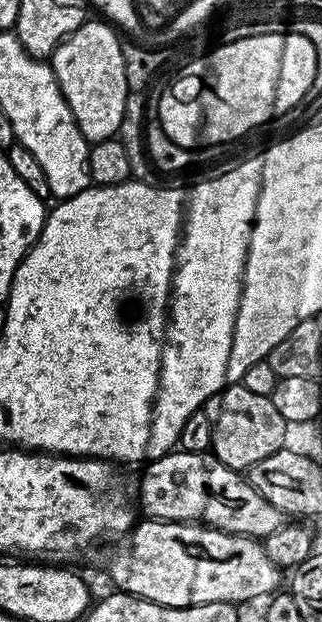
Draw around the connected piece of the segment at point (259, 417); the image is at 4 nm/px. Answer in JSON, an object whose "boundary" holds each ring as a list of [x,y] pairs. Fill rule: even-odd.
{"boundary":[[[230,384],[224,390],[213,394],[204,407],[207,420],[211,420],[211,452],[227,468],[248,472],[259,460],[267,460],[285,445],[287,424],[275,409],[272,398],[258,396],[240,384]]]}

